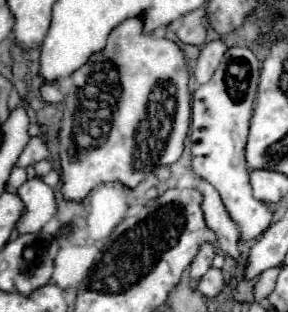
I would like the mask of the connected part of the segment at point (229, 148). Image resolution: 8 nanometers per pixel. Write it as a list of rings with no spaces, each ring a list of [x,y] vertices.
[[[232,47],[224,53],[214,77],[196,89],[192,99],[192,123],[190,123],[190,143],[192,143],[192,169],[198,177],[206,179],[220,193],[228,213],[236,221],[242,233],[242,241],[256,239],[264,233],[272,221],[272,211],[266,203],[254,199],[248,169],[244,159],[246,137],[250,131],[252,103],[258,91],[260,61],[250,49]]]

